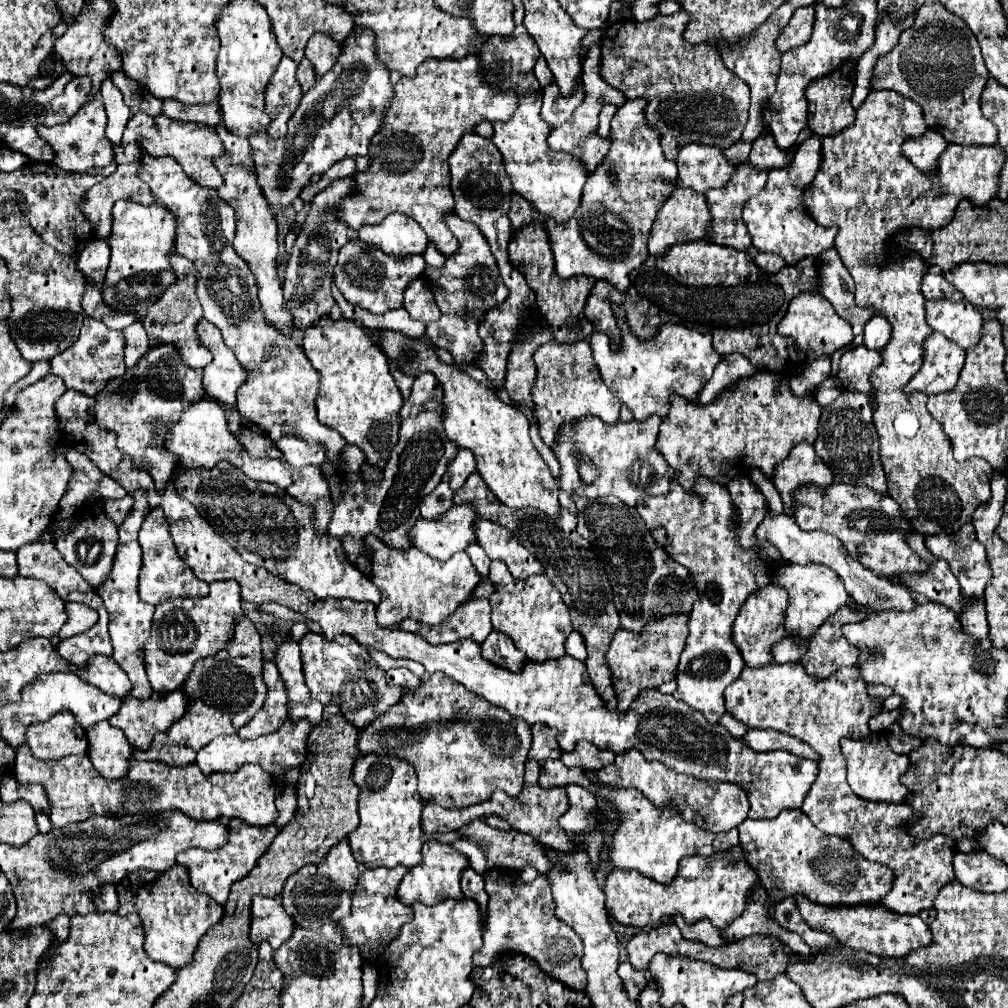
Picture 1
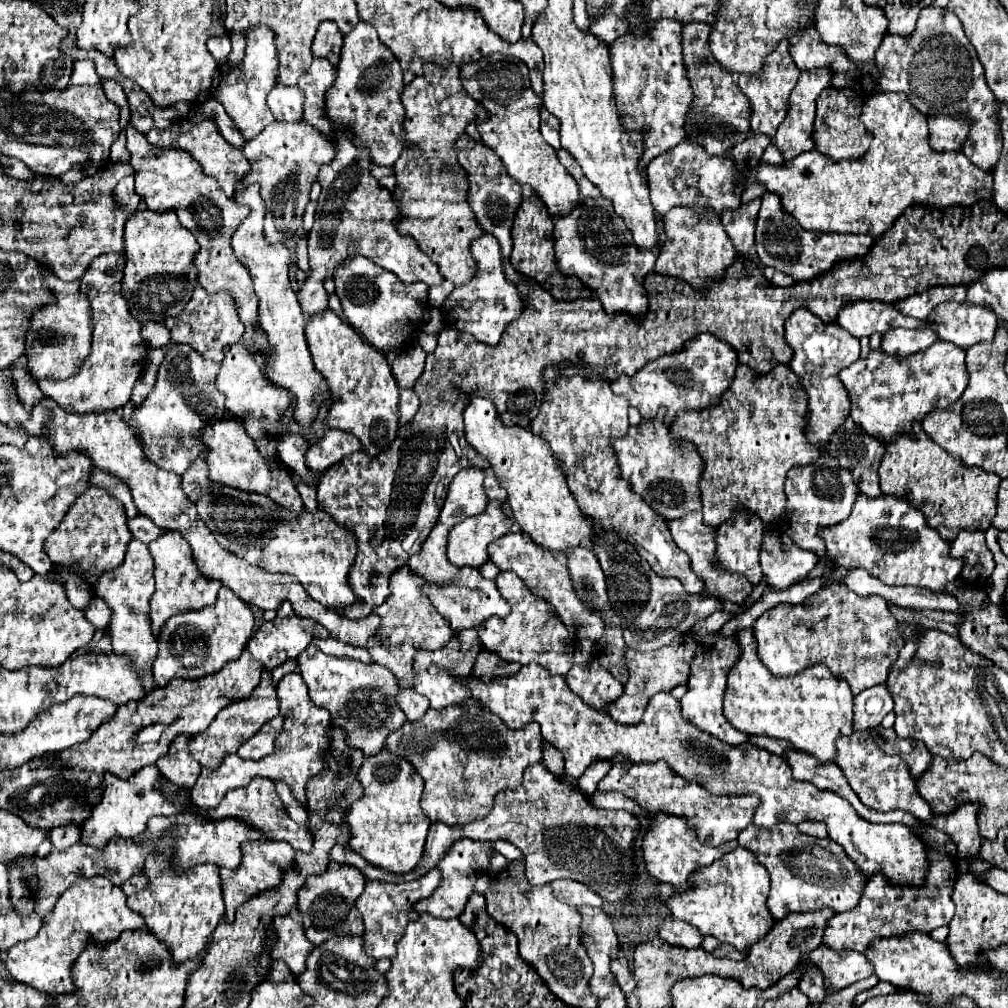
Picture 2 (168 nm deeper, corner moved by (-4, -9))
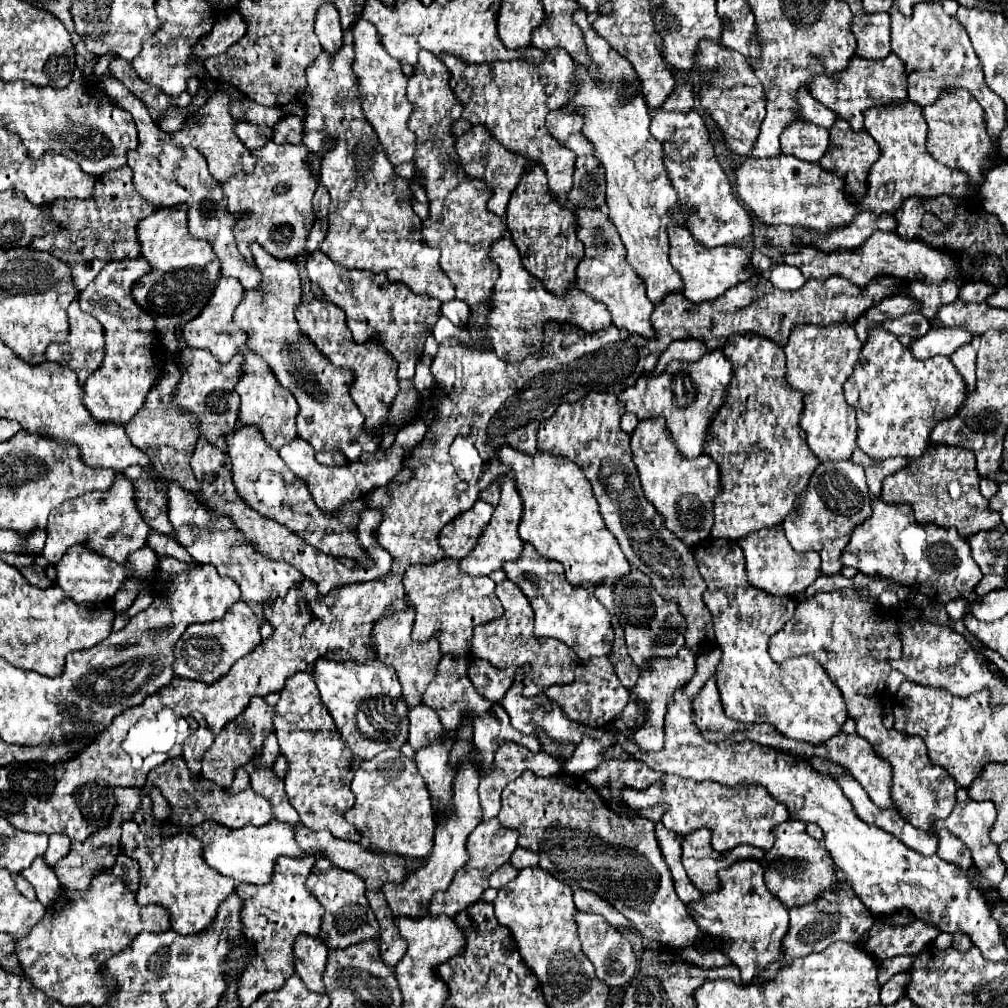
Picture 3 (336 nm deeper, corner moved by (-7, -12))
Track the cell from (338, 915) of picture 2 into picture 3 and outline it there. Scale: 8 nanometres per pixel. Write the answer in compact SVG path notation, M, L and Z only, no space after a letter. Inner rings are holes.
M317 858L315 868L307 880L307 888L315 894L319 904L325 908L323 916L323 942L329 950L349 948L353 944L379 936L379 924L373 916L371 906L365 902L365 884L357 874L341 870L329 862L329 858Z

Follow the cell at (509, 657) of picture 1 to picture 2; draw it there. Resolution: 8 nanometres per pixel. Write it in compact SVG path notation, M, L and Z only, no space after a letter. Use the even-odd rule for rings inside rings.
M482 651L476 657L472 673L476 673L476 677L508 677L508 675L516 675L520 667L522 667L520 663L504 661L492 651Z

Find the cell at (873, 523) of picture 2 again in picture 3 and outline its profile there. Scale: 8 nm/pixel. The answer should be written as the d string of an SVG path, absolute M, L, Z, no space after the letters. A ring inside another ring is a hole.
M879 498L873 502L873 514L851 534L847 548L843 550L843 566L855 566L867 576L885 576L911 590L925 592L927 598L947 604L963 598L967 604L979 602L975 586L981 582L983 572L971 556L969 542L955 532L955 528L921 526L915 522L909 504L883 504Z

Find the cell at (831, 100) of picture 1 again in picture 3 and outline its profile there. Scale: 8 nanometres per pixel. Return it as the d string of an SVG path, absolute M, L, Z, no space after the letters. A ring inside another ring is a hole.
M837 118L837 122L833 124L833 128L829 130L831 134L831 150L827 152L827 156L823 156L823 160L819 162L827 172L837 172L837 176L845 182L845 190L851 202L861 202L863 194L867 192L867 174L871 164L879 158L879 144L869 136L867 130L861 132L853 132L851 126Z

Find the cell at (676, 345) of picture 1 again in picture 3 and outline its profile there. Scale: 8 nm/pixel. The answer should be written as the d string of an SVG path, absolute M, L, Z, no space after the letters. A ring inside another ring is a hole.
M713 350L695 364L671 362L661 376L641 376L635 386L627 388L627 392L619 396L619 400L623 402L625 410L637 414L639 420L663 416L667 432L679 452L685 458L697 458L703 454L711 420L725 400L725 388L731 382L731 376L731 362L723 356L721 350Z

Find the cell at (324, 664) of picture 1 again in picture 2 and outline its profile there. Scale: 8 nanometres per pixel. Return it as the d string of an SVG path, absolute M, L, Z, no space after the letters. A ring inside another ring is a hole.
M310 645L298 655L298 667L304 683L308 685L310 699L330 711L332 723L340 725L348 733L348 745L362 749L366 755L376 755L388 737L388 733L400 729L406 721L404 711L396 703L398 681L378 663L360 663L354 659L338 659L324 655L318 647Z

